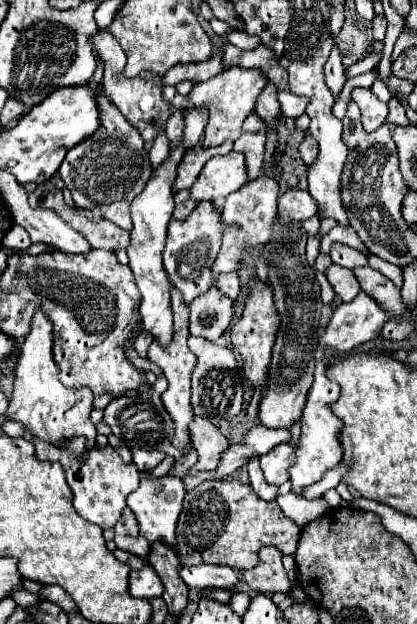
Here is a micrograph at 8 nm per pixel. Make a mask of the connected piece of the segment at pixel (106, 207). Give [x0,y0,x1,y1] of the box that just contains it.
[58,59,152,231]

